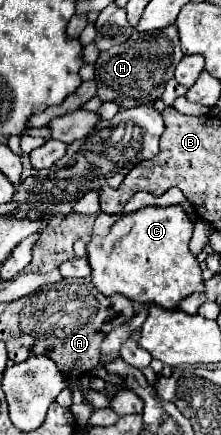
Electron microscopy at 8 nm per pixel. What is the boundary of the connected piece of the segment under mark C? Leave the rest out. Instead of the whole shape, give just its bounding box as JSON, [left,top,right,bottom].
[88,205,204,311]

